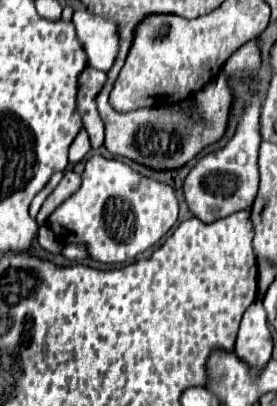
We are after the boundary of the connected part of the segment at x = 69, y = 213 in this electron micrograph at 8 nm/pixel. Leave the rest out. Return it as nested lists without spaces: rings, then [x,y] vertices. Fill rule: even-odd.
[[[92,155],[82,173],[82,187],[50,217],[48,227],[60,245],[88,243],[88,255],[102,263],[124,263],[156,245],[178,219],[178,199],[168,183],[144,177],[118,159]]]

